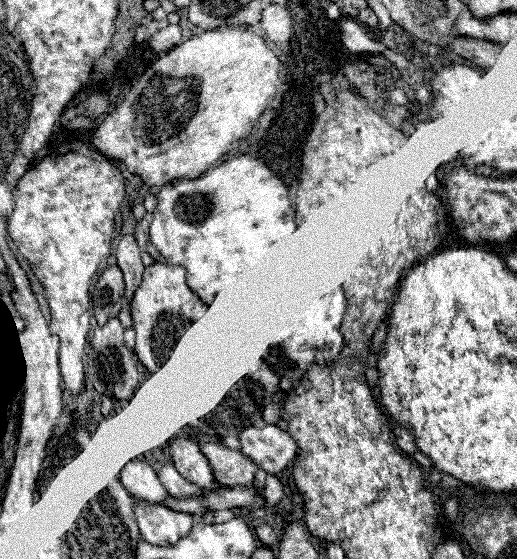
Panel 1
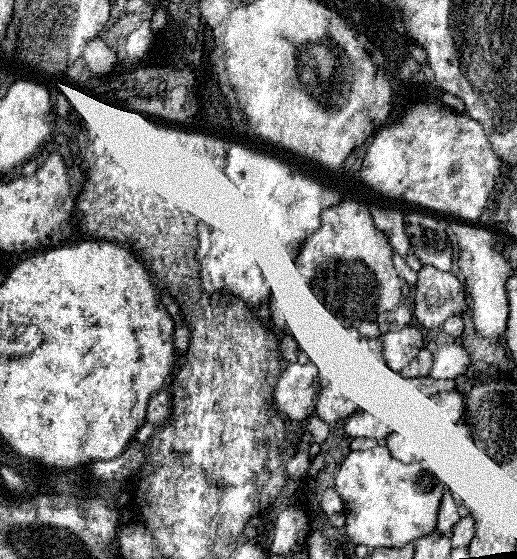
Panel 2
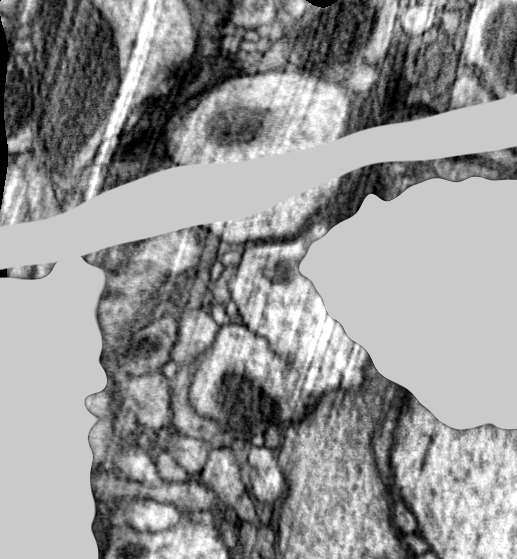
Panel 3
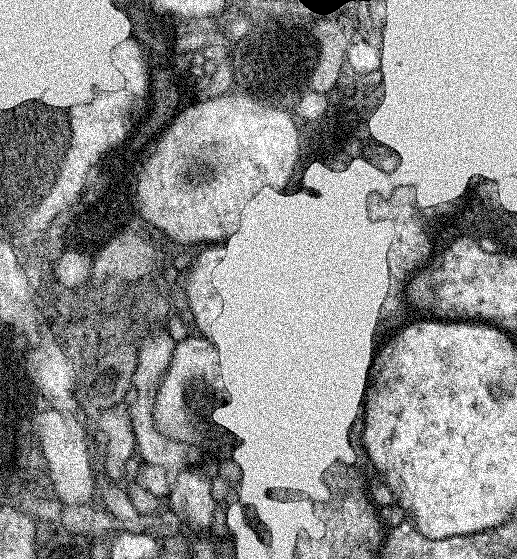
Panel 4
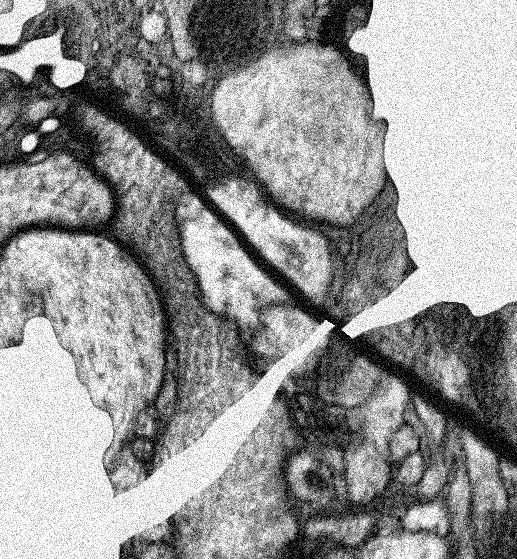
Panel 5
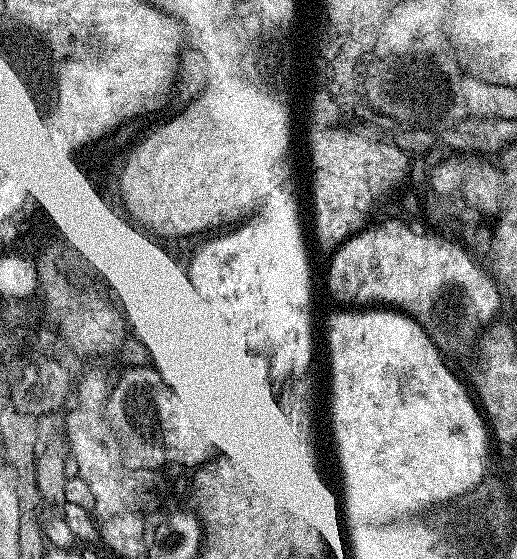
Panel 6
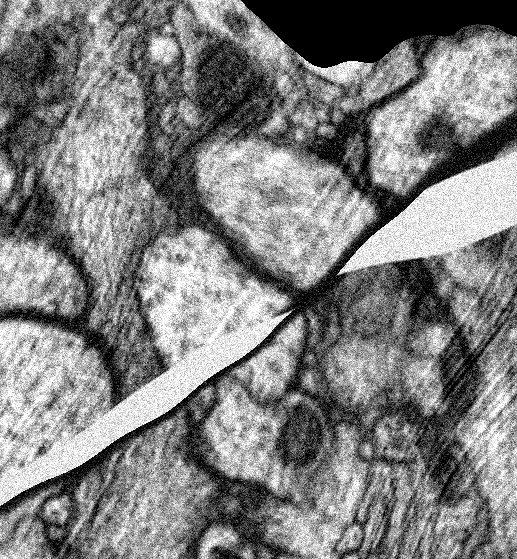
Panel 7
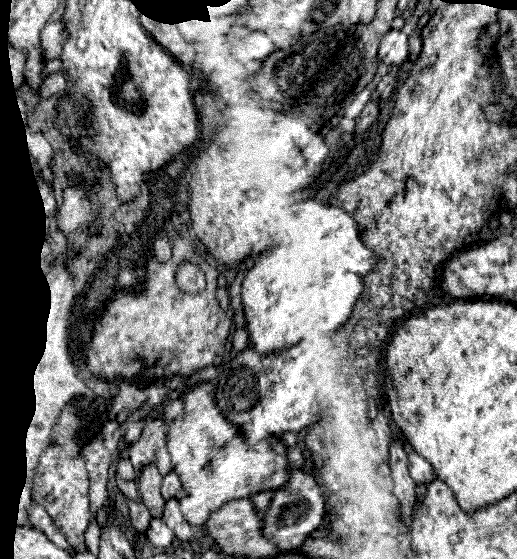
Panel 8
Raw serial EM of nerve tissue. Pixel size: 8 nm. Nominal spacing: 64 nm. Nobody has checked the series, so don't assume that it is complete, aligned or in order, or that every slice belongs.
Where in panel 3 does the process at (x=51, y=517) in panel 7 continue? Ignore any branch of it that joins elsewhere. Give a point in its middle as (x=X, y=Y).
(x=404, y=519)

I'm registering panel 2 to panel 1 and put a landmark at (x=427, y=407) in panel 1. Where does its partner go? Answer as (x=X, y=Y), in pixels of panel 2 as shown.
(x=128, y=377)

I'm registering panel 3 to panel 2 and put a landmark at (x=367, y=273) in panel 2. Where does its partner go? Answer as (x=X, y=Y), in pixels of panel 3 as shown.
(x=221, y=385)

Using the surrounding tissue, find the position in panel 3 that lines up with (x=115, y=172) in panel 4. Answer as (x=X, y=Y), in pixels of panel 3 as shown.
(x=154, y=120)

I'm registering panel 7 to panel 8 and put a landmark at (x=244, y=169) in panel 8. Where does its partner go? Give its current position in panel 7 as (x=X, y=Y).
(x=323, y=208)

